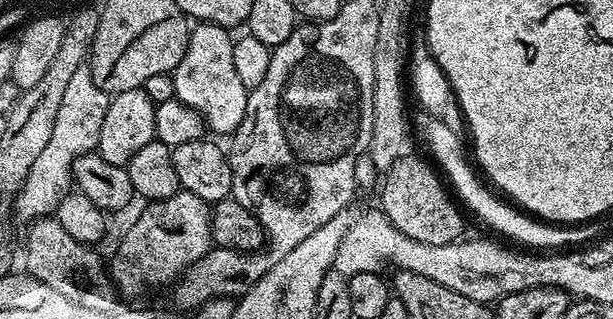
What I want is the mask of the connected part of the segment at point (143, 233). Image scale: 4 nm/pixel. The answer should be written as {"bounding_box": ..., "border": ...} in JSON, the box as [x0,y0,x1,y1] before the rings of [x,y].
{"bounding_box":[108,191,212,298],"border":[[[179,191],[168,199],[147,204],[145,208],[123,235],[114,258],[108,261],[110,280],[123,298],[138,297],[161,285],[173,286],[191,265],[212,248],[211,206],[196,195]]]}

